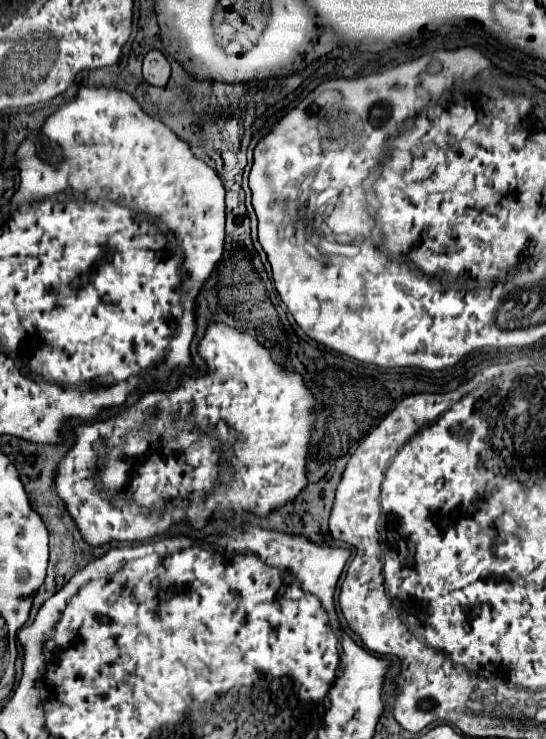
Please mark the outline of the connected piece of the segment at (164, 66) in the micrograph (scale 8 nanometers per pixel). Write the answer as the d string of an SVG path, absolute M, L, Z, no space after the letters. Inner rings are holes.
M152 49L148 51L148 55L144 57L144 79L150 83L150 85L158 85L158 87L164 87L168 83L168 77L170 77L170 63L168 59L164 57L162 51L158 49Z

